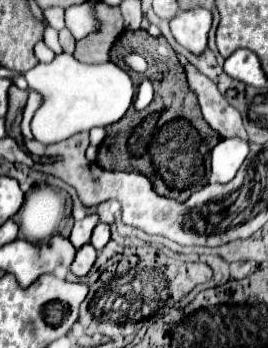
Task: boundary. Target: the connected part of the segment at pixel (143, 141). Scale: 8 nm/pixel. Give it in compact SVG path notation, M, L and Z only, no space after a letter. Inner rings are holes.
M145 30L123 32L111 48L111 60L121 66L121 56L125 52L145 56L149 66L141 78L149 78L153 82L155 96L145 110L137 112L131 108L125 118L105 128L107 136L99 144L97 164L107 170L137 170L151 180L159 196L185 202L193 192L207 184L207 154L219 142L219 136L203 120L197 106L197 96L189 90L183 68L177 70L175 52L163 36L155 38Z

